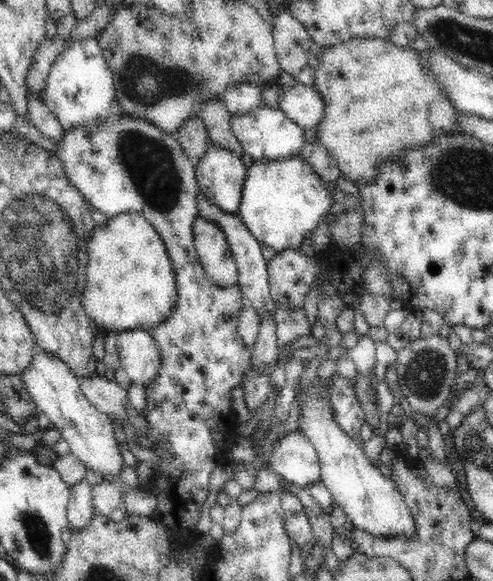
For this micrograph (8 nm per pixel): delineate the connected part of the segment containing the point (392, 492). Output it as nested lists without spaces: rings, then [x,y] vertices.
[[[318,380],[309,385],[308,390],[304,390],[300,396],[301,415],[298,426],[316,449],[321,481],[330,491],[333,502],[344,511],[356,528],[377,537],[404,536],[411,540],[416,532],[415,518],[408,510],[403,494],[400,494],[391,478],[384,476],[368,461],[360,440],[349,437],[332,420],[332,412],[329,412],[328,406],[329,394],[325,394],[325,386],[321,386]]]

